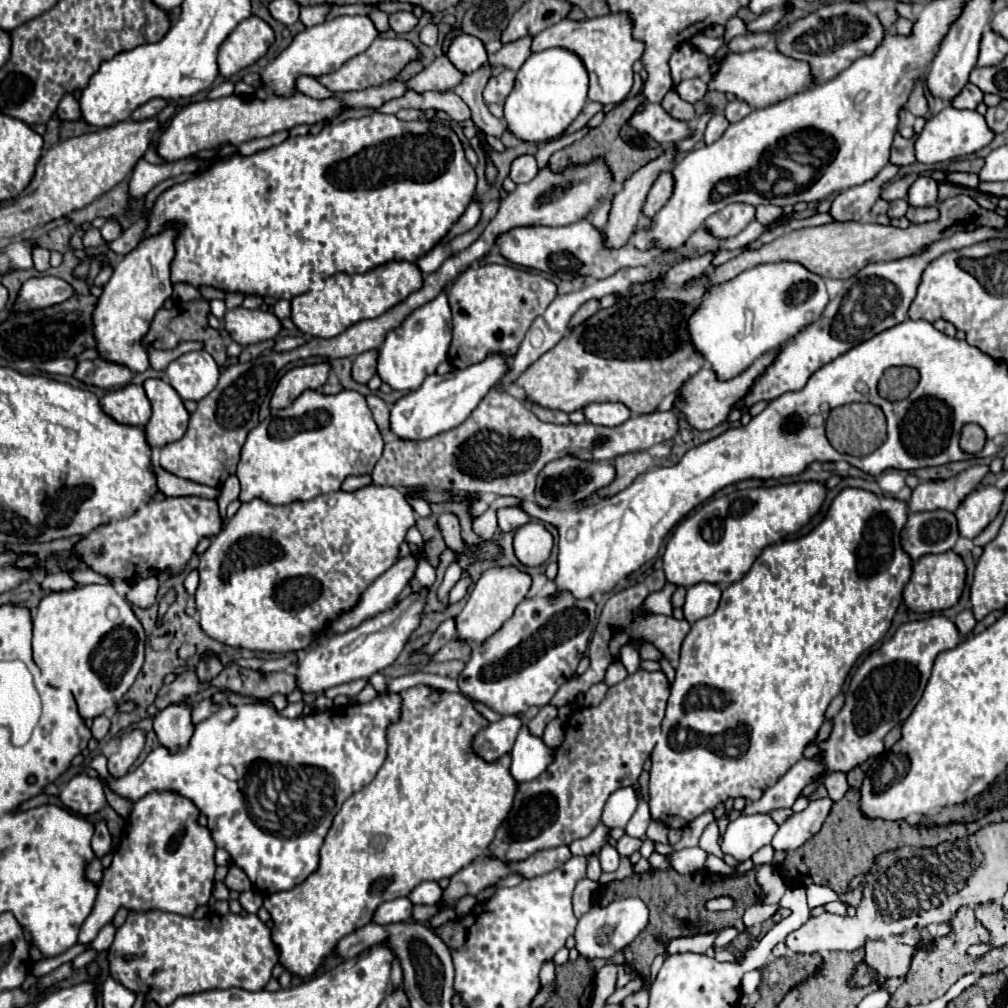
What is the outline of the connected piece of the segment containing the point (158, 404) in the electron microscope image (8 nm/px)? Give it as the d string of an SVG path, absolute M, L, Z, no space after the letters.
M148 379L144 389L152 403L152 417L146 425L148 443L152 447L164 447L182 439L188 429L190 415L174 387L162 379Z

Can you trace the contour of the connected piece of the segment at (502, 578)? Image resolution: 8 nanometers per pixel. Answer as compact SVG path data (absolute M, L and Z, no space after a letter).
M490 567L486 569L480 579L474 583L474 589L468 595L468 603L456 619L458 637L468 641L484 641L492 633L496 633L506 619L512 617L518 603L526 597L532 585L532 577L518 567Z

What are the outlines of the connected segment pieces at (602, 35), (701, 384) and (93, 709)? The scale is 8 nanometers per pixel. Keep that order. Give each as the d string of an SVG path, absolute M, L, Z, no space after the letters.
M624 11L608 13L604 17L592 17L592 19L586 17L582 21L562 19L560 23L548 27L546 31L542 31L532 39L532 51L542 51L548 47L562 47L574 51L590 73L588 97L602 105L620 103L632 89L632 65L634 61L640 61L646 49L642 41L632 37L632 27L634 21Z
M780 349L768 351L766 355L762 355L760 359L756 359L742 375L738 375L738 377L730 379L730 381L718 381L718 379L714 379L714 373L712 373L710 369L706 369L706 367L700 369L700 371L686 383L684 391L680 393L680 397L678 397L678 401L676 401L676 407L688 417L690 425L696 427L696 429L712 429L712 427L724 423L724 421L728 419L730 411L736 407L736 403L742 401L742 399L748 395L748 391L752 389L752 385L756 383L756 379L766 373L768 365L774 363L774 359L776 359L778 353L780 353Z
M78 585L74 591L48 593L40 605L32 627L32 651L34 663L42 673L48 673L46 681L52 687L70 687L78 713L84 721L102 715L104 711L116 707L124 693L132 687L142 663L144 663L146 635L132 613L128 601L120 597L112 585Z

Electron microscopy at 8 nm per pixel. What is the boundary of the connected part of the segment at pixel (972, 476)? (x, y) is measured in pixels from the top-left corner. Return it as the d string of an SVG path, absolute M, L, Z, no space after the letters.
M974 465L950 479L944 479L940 483L920 483L910 497L910 511L934 511L934 509L944 509L954 513L962 499L970 495L984 475L988 473L986 465Z

